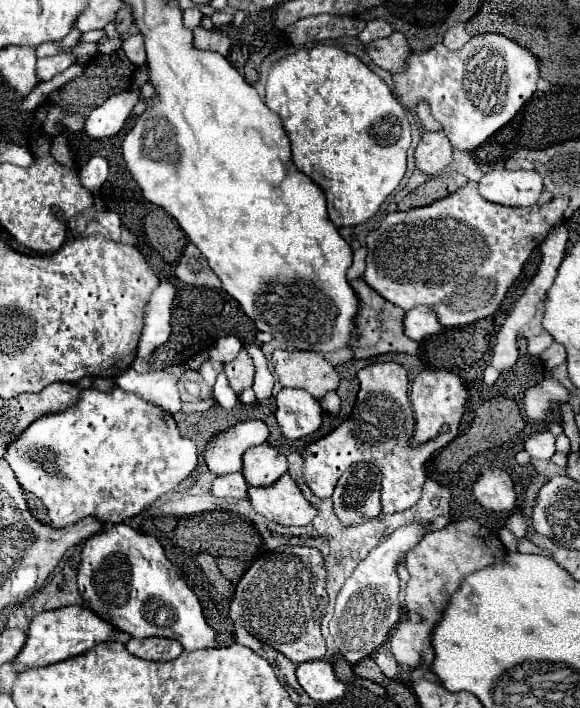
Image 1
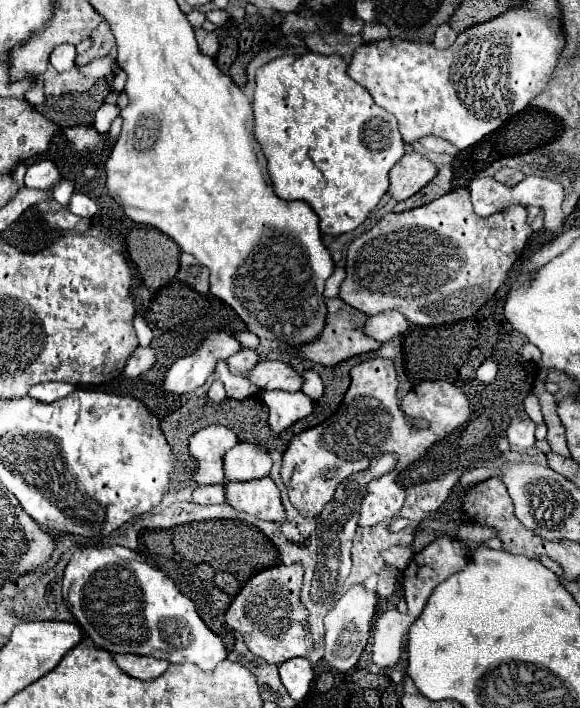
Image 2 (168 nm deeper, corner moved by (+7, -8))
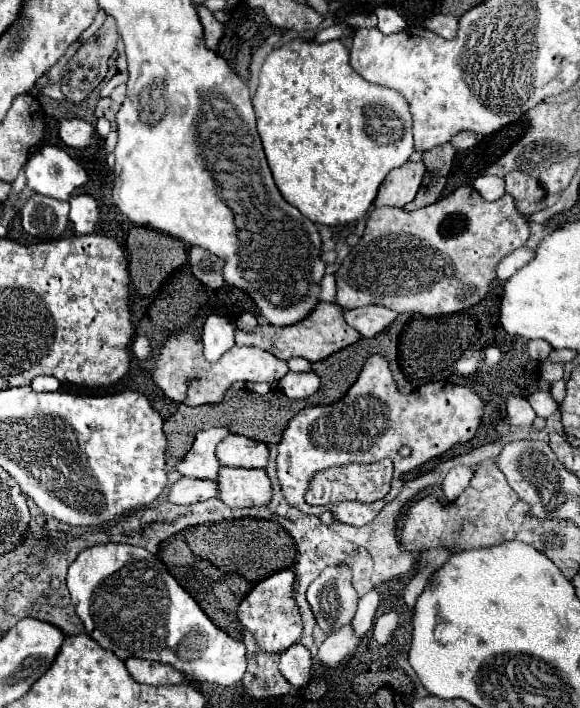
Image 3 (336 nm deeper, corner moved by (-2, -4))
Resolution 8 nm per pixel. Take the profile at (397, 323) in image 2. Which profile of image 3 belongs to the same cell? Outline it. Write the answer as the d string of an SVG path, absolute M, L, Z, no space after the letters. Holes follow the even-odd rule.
M367 305L367 307L357 307L351 311L345 311L345 321L357 329L363 337L375 337L379 335L385 327L389 327L397 319L397 311L391 311L381 305Z

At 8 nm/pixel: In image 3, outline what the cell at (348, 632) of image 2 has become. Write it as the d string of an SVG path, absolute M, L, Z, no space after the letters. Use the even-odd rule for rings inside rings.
M347 623L345 627L333 631L325 641L323 645L319 647L319 661L323 661L327 667L339 663L341 659L345 659L347 655L355 653L357 647L361 643L361 637L355 633L353 625Z

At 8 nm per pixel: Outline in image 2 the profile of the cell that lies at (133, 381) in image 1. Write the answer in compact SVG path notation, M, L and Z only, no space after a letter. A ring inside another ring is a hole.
M208 331L202 345L178 359L164 379L164 393L192 393L214 373L214 361L228 359L240 343L224 331Z

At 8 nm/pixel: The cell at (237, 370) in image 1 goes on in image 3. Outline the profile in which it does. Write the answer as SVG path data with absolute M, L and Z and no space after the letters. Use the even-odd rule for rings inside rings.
M319 303L313 313L303 319L301 323L289 325L289 327L275 327L275 325L261 325L257 327L253 333L241 331L237 329L235 333L237 345L249 345L249 347L259 347L263 351L273 353L279 359L291 359L291 357L305 357L311 363L321 361L331 357L333 353L355 345L361 335L357 335L357 331L353 331L353 327L349 327L343 319L343 309L337 307L337 303Z

